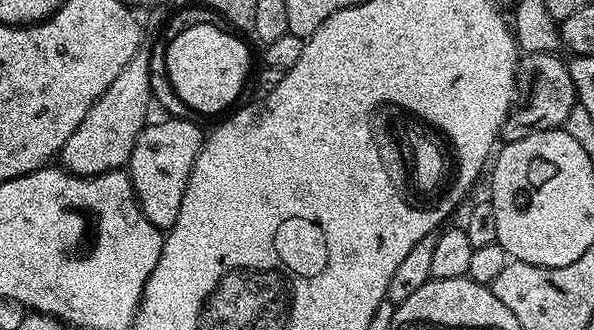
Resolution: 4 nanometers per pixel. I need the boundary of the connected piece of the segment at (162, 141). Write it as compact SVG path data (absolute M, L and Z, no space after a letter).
M167 116L164 119L164 122L152 121L144 126L137 136L137 144L127 161L126 169L145 216L159 230L166 232L177 220L177 212L181 212L181 200L185 200L185 188L189 184L193 164L203 147L205 134L199 131L198 124L191 118Z

